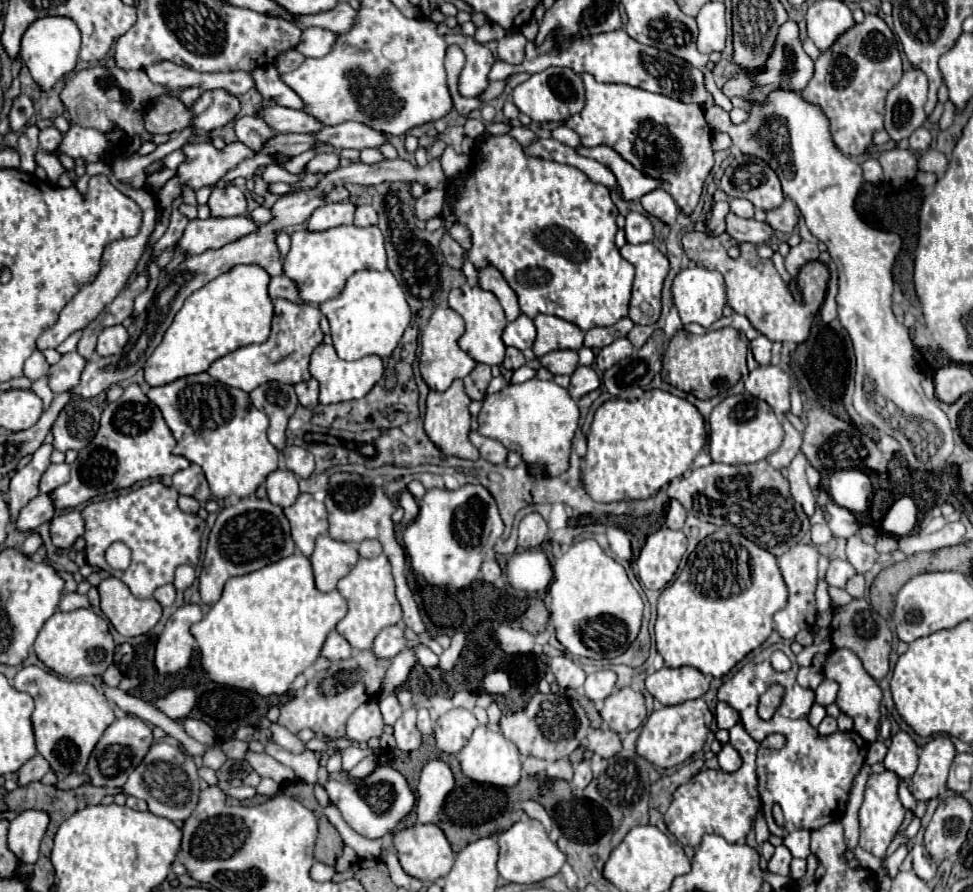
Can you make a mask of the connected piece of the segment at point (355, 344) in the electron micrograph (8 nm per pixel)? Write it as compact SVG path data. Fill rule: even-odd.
M389 269L383 273L379 273L379 271L357 271L357 273L353 273L347 279L343 293L337 299L325 301L321 305L321 311L329 319L329 325L331 325L333 347L337 349L337 355L345 361L355 361L355 359L361 359L365 355L389 357L393 353L393 349L397 347L397 343L401 341L401 337L403 337L403 333L411 321L411 309L405 301L405 293Z

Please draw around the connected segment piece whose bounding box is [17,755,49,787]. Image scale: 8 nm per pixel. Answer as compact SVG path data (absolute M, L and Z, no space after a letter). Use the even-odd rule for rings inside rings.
M35 755L31 761L27 761L21 769L19 769L19 785L29 785L31 781L39 781L45 773L49 771L47 761L41 755Z

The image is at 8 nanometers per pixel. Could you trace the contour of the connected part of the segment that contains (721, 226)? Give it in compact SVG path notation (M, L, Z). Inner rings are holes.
M719 201L715 207L713 207L713 213L711 213L711 219L705 227L705 233L709 237L717 237L725 231L725 215L729 213L729 203L727 201Z

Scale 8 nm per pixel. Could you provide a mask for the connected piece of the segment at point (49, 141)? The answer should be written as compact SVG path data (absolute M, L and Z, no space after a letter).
M49 125L49 127L41 129L41 133L39 133L39 145L41 145L41 149L53 153L57 149L59 141L61 141L61 133L59 133L59 129L55 125Z

